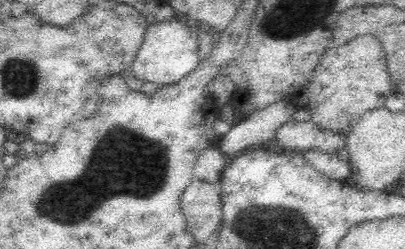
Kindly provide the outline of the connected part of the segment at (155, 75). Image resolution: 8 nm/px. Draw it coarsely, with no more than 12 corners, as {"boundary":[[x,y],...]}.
{"boundary":[[149,24],[130,69],[170,85],[201,62],[195,29]]}

